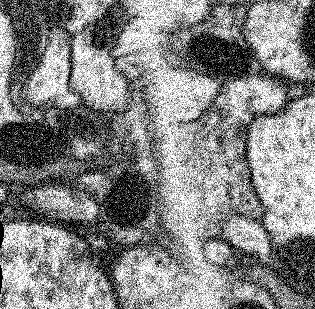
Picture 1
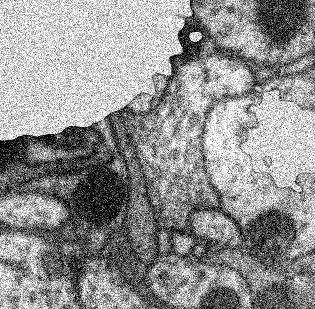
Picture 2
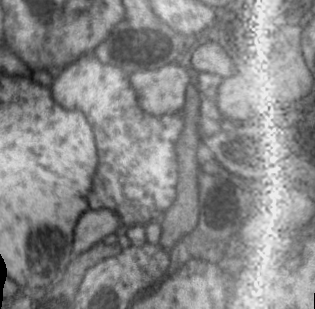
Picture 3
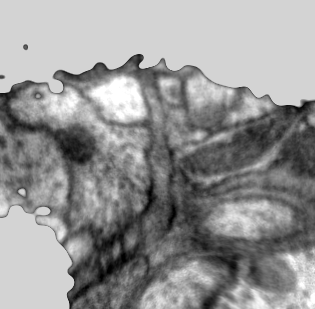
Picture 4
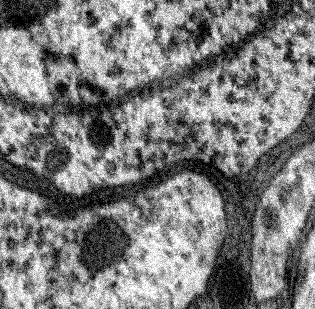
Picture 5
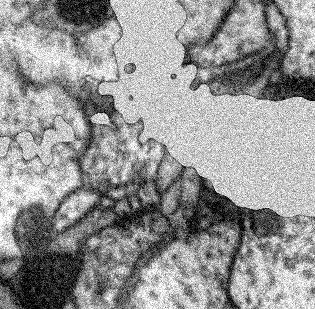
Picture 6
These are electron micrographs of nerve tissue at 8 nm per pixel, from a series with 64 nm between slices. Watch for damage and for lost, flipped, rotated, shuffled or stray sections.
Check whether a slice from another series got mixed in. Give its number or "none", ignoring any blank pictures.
5

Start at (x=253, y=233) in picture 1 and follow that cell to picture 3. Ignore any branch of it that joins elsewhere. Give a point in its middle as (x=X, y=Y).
(x=96, y=224)

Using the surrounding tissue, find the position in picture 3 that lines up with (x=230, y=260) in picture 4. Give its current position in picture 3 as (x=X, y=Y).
(x=237, y=272)

